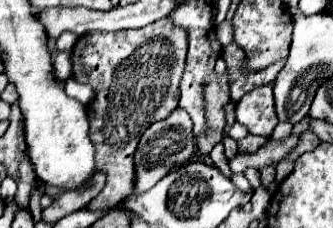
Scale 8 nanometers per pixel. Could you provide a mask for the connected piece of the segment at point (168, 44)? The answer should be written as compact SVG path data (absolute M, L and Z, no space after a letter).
M160 19L150 23L150 27L144 29L128 29L128 31L116 31L116 33L86 33L80 35L74 49L72 49L72 67L74 67L74 79L78 83L92 85L96 89L96 99L88 105L88 119L90 119L90 137L96 147L96 169L104 171L108 175L106 187L102 193L88 205L90 211L114 207L122 199L134 193L134 151L138 147L138 141L142 133L156 121L166 119L176 107L178 107L178 83L182 79L184 63L186 63L186 51L188 51L188 35L182 35L182 29L172 23L172 19Z

